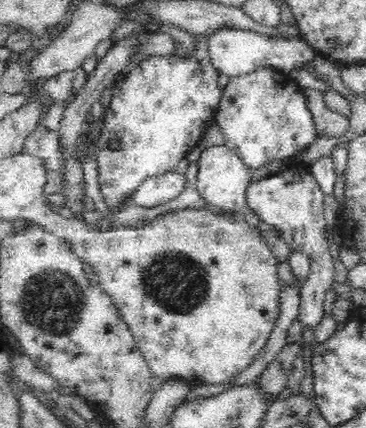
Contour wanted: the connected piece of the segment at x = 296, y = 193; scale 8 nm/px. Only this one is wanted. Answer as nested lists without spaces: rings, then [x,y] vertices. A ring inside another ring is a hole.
[[[300,173],[294,181],[286,181],[284,177],[267,177],[252,183],[248,187],[247,205],[254,210],[260,220],[278,229],[279,236],[288,244],[291,251],[305,251],[311,257],[311,268],[307,280],[300,288],[302,302],[298,320],[308,329],[315,329],[322,323],[327,314],[323,308],[326,293],[334,285],[334,260],[331,245],[328,243],[326,221],[324,217],[324,190],[316,182],[314,173]]]

